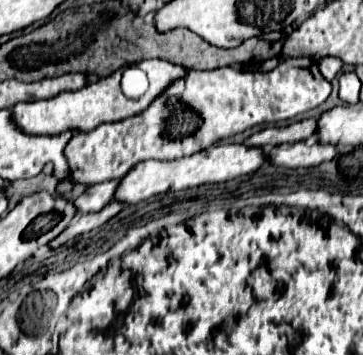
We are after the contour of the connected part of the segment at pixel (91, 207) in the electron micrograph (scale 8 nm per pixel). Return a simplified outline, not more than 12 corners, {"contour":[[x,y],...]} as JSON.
{"contour":[[119,179],[89,187],[79,199],[79,215],[99,211],[113,201]]}

